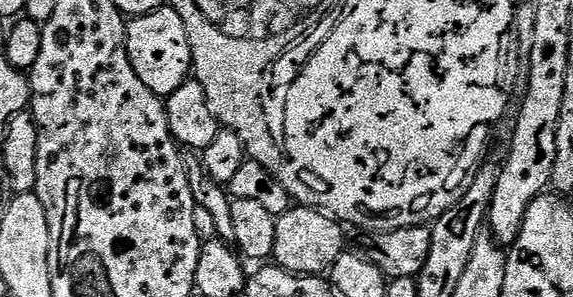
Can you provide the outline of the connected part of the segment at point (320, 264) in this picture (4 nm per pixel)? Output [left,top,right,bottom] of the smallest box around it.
[271,206,346,276]

